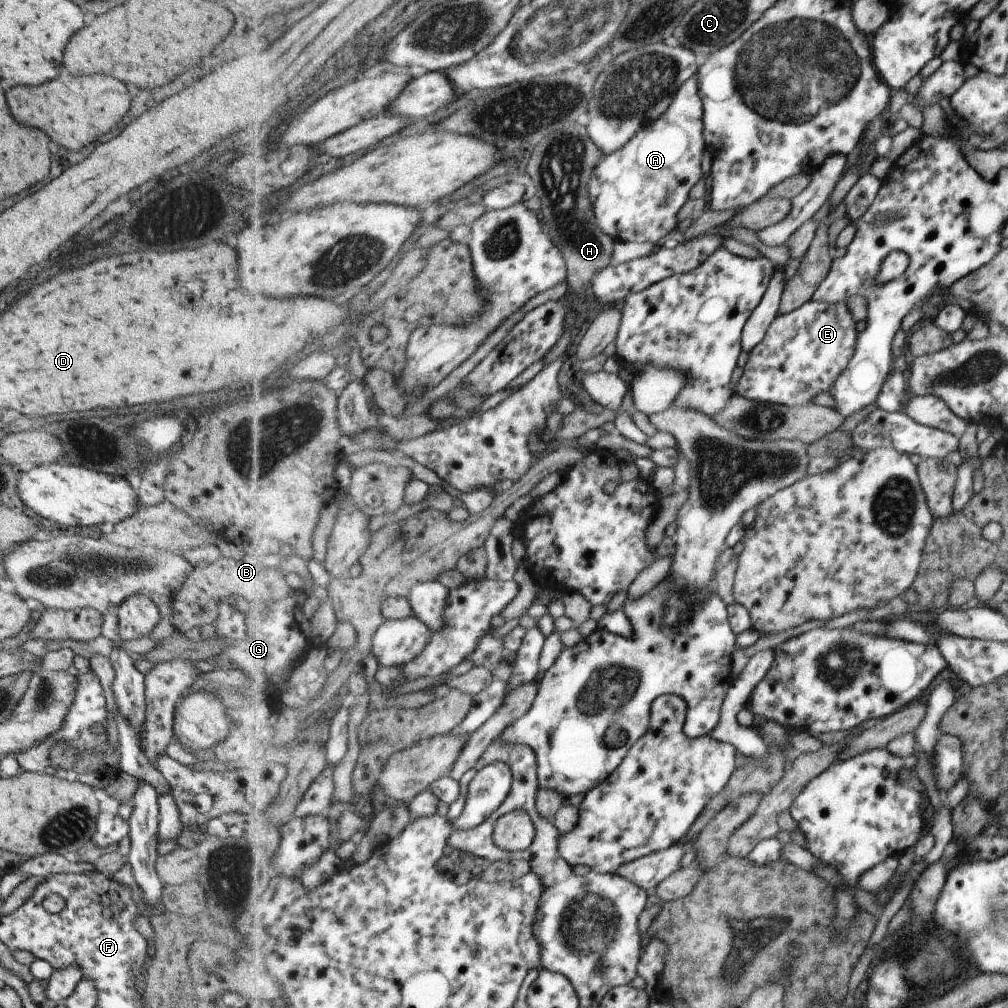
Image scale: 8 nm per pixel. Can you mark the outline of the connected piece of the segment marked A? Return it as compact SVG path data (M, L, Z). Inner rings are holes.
M693 76L678 90L670 108L657 121L641 129L623 148L603 156L588 181L595 222L603 232L615 241L654 242L658 246L675 233L677 212L689 200L693 186L704 178L701 170L707 150L704 114L705 106L698 78Z

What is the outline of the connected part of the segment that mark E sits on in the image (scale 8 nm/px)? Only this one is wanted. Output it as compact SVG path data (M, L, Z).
M811 299L801 308L779 316L770 324L765 338L748 356L738 380L735 394L755 402L788 407L802 407L811 404L821 392L830 392L839 375L850 365L854 357L858 338L857 322L845 300L830 303Z

